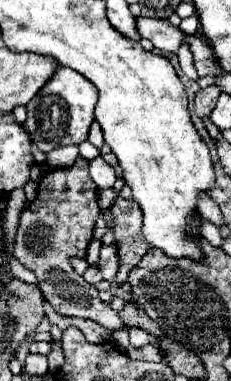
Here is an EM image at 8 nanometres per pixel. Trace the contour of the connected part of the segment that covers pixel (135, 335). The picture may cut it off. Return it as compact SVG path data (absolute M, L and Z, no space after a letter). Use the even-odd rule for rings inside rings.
M131 328L131 346L133 348L143 348L147 346L149 342L153 342L153 338L145 332L145 330L139 330L139 328Z

